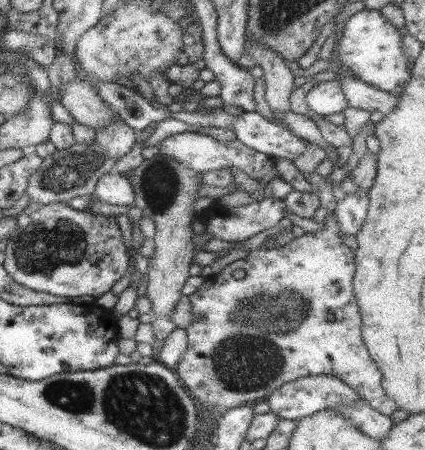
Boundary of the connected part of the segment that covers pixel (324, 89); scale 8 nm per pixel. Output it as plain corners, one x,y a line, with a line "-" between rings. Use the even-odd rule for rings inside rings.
335,80
324,81
312,86
306,95
306,102
315,113
325,116
342,113
345,108
350,106
340,83

